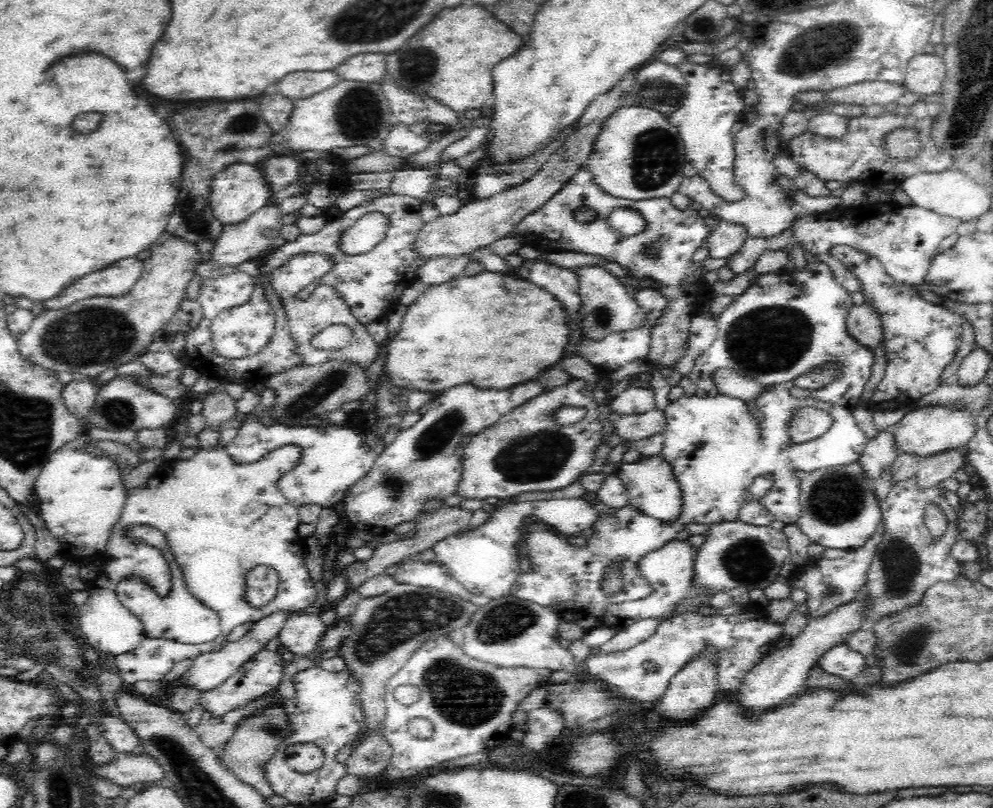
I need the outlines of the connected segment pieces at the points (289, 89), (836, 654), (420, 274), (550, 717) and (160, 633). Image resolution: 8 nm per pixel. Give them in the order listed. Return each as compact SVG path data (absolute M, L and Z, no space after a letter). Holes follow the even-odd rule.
M302 70L298 74L288 74L278 82L278 92L291 99L303 99L314 96L340 82L335 70Z
M840 644L822 654L817 665L822 672L849 681L863 674L866 669L865 657L848 645Z
M438 255L425 259L424 265L417 270L417 280L424 284L439 285L456 277L470 263L466 255Z
M548 700L545 703L527 712L525 723L525 735L521 744L530 750L542 751L547 748L547 744L542 744L544 738L557 737L565 730L564 713L562 710L552 707ZM554 734L554 736L552 736Z
M140 524L140 526L130 526L128 536L130 538L140 538L140 540L156 546L164 554L168 566L172 570L172 588L170 588L170 594L164 596L164 598L158 596L150 586L142 584L136 578L118 582L118 586L116 586L116 597L133 615L136 615L142 621L145 636L150 639L165 638L166 640L184 644L202 644L220 637L222 631L219 614L201 603L190 593L188 585L184 581L182 567L176 561L165 534L160 532L158 528L154 528L154 526Z

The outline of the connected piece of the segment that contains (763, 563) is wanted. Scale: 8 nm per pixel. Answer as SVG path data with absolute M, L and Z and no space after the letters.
M740 520L710 525L704 532L706 542L700 546L701 552L694 564L694 581L702 587L718 587L720 592L728 592L735 587L744 587L749 592L752 588L766 588L776 580L780 568L789 560L789 541L782 530L770 526L754 526Z

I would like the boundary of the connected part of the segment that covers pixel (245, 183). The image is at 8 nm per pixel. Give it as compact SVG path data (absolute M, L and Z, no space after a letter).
M234 163L214 176L210 186L210 204L213 215L220 224L236 224L272 200L274 192L258 166L260 164Z

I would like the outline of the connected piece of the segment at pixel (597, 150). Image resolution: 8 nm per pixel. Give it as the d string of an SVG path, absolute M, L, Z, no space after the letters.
M636 105L618 108L608 116L602 134L594 142L594 152L585 168L593 174L593 179L604 193L616 198L626 198L628 201L638 201L672 196L684 178L682 168L686 160L685 144L679 130L658 110Z

